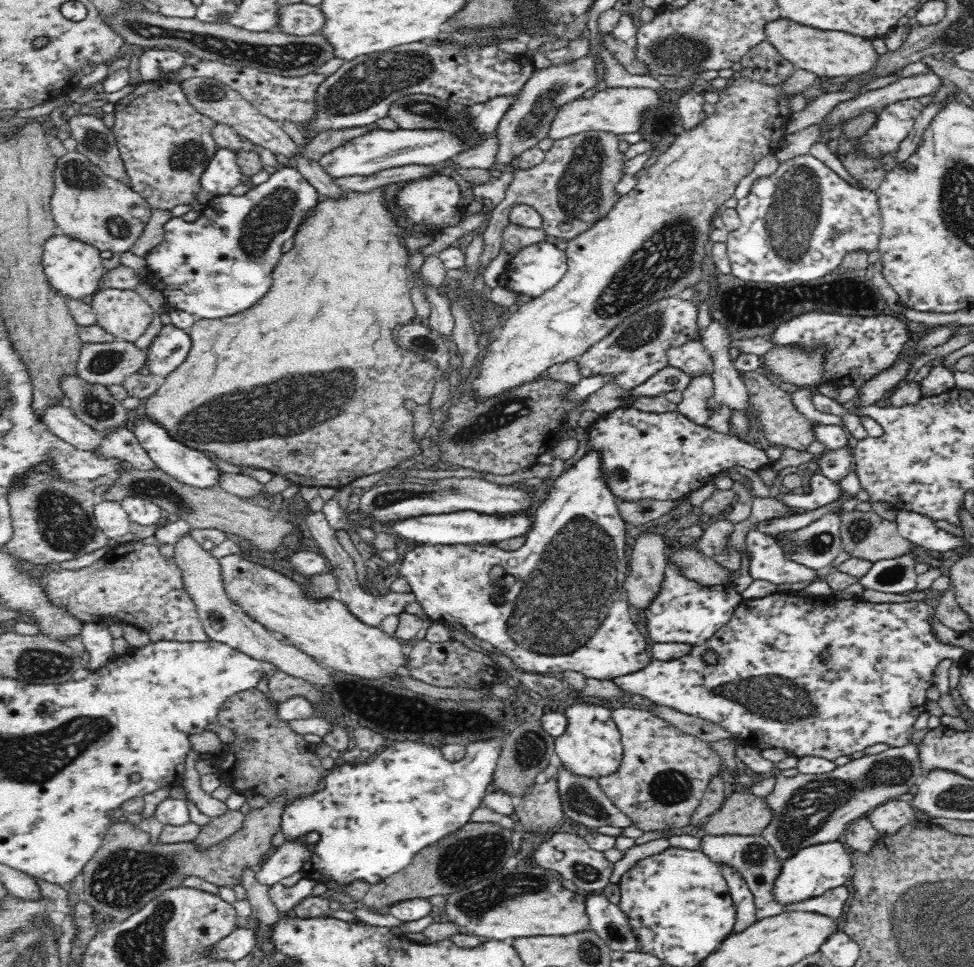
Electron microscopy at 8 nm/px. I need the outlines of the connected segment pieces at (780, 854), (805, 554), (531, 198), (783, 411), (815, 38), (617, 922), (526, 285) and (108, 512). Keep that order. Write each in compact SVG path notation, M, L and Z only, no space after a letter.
M912 743L897 748L890 747L885 752L880 752L880 754L864 755L863 758L852 760L852 762L836 767L832 772L824 774L799 772L795 776L786 777L778 772L773 791L765 796L774 816L770 826L764 830L762 836L772 845L774 854L780 859L780 862L787 861L807 846L841 840L850 822L863 818L869 811L890 799L905 795L908 788L912 788L914 784L919 784L922 781L919 746Z
M824 514L804 528L775 536L776 543L782 547L784 558L820 570L830 566L843 551L840 523L838 514Z
M588 130L566 138L553 140L552 147L538 164L513 172L512 182L507 186L505 197L491 210L481 229L486 241L481 264L484 269L498 256L503 247L504 230L510 225L510 212L515 205L526 204L542 216L542 229L552 237L574 240L588 232L596 222L604 220L612 207L620 202L614 192L622 178L626 154L618 150L619 135L602 130Z
M760 369L743 372L741 377L747 388L749 404L756 410L757 418L768 442L778 447L783 445L796 450L806 450L808 445L816 440L815 426L819 423L797 410L792 392L780 390L778 385L774 384Z
M781 18L766 26L767 40L776 50L787 58L798 69L809 70L819 77L829 80L847 80L849 78L870 73L877 65L880 55L872 46L872 39L859 37L842 31L825 31L798 24Z
M588 894L586 912L591 922L590 931L602 938L610 950L641 951L636 930L619 905L608 901L603 894Z
M538 242L510 254L504 271L508 272L507 288L535 299L565 278L567 254L554 244Z
M98 499L94 505L93 513L98 526L109 539L124 536L130 532L131 520L121 502Z

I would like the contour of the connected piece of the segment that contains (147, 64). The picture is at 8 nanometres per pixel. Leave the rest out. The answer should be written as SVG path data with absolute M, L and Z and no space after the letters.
M146 48L139 58L142 81L156 81L160 72L174 72L185 65L186 54L175 49Z

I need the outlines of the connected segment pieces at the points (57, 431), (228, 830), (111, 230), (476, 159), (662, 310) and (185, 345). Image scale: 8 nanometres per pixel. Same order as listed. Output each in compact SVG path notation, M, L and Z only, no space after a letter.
M70 406L48 407L43 414L43 423L52 434L83 451L94 451L103 441L103 435L82 422Z
M228 809L224 816L213 818L210 824L201 826L198 836L192 840L196 849L210 848L240 830L244 823L245 815L239 810Z
M67 152L57 158L54 168L52 215L59 234L94 246L97 250L130 251L150 221L152 208L135 190L120 179L108 176L81 152Z
M497 128L486 136L481 145L453 156L451 164L461 164L464 168L491 168L496 163L496 155L500 148Z
M678 295L666 296L660 298L656 302L652 302L640 310L636 310L634 314L630 314L612 328L612 332L608 337L602 338L597 344L594 344L584 355L581 355L578 361L578 366L583 377L590 377L591 375L608 375L613 374L615 383L626 390L640 386L642 382L654 376L659 370L670 366L667 353L676 348L682 348L688 342L701 341L696 334L698 330L698 304L694 300L682 300Z
M172 323L164 325L147 350L145 366L156 378L162 379L186 360L190 350L191 339L187 330Z

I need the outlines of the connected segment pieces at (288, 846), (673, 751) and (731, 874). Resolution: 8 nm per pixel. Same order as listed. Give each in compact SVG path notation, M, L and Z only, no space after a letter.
M284 841L273 854L268 855L268 859L260 865L255 877L264 886L274 886L282 878L292 876L294 872L301 870L308 860L310 849L296 843L296 841Z
M620 708L611 712L612 720L621 734L624 760L618 772L597 781L612 800L614 806L624 811L637 829L644 833L657 831L665 832L687 826L692 818L692 812L698 808L710 780L720 772L720 758L712 749L712 744L701 738L686 734L676 726L655 716L651 711L636 708Z
M727 862L718 863L722 874L727 880L731 897L736 909L736 922L728 935L743 933L746 928L756 924L755 898L746 882L746 879L735 871L735 867Z

